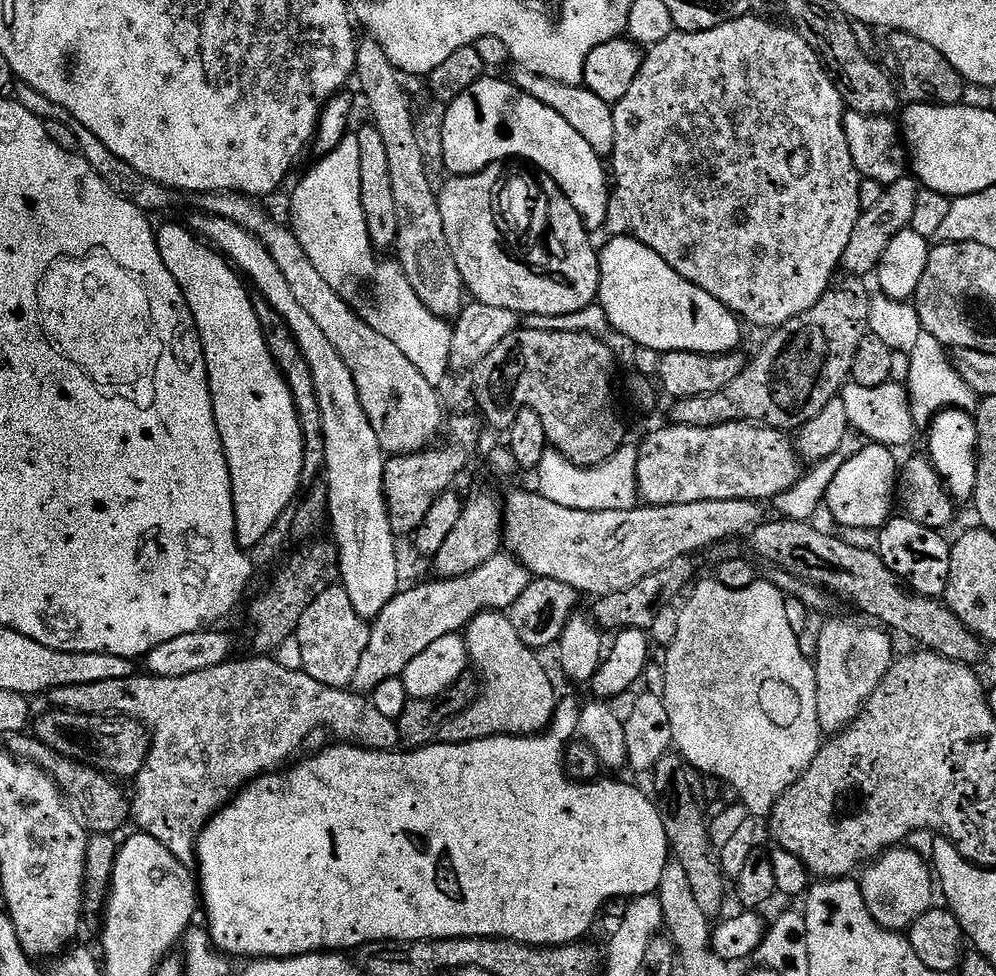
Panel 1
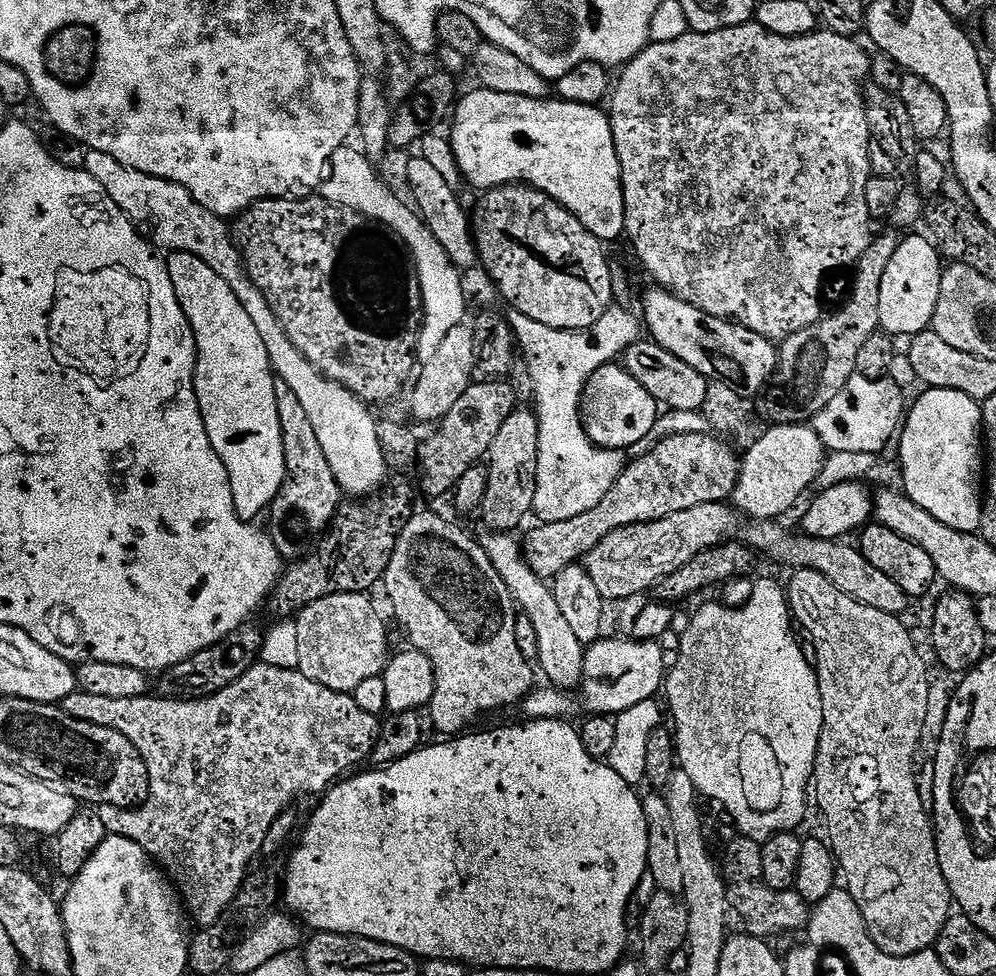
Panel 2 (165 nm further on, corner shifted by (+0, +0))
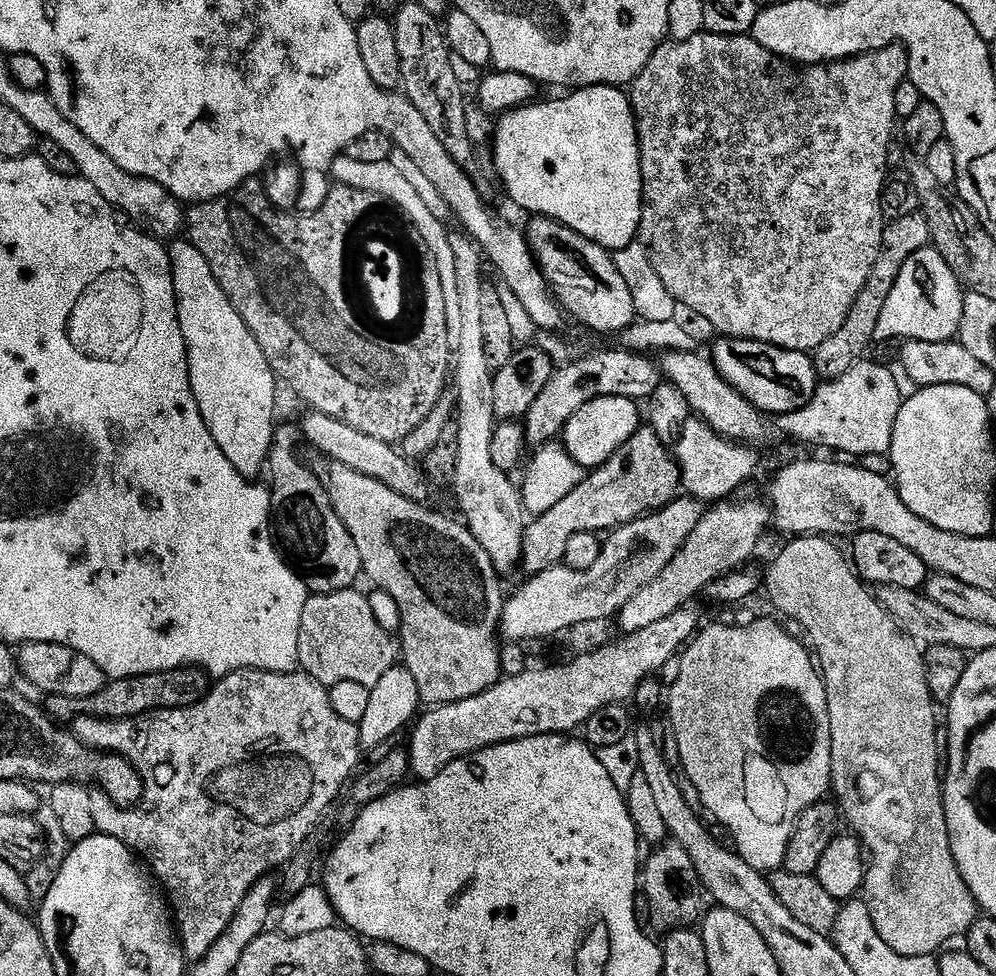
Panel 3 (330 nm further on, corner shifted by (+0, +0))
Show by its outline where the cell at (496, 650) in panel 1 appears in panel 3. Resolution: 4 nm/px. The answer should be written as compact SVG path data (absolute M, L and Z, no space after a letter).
M324 458L317 459L317 461L317 464L314 464L317 473L324 474L328 468L328 476L323 477L324 486L328 489L328 497L338 514L338 518L342 518L346 530L350 530L350 538L354 538L354 546L358 546L358 554L362 554L363 575L369 576L376 583L375 587L379 591L390 594L390 598L394 598L394 602L398 602L398 610L402 610L398 648L402 653L403 667L408 668L410 674L414 674L414 682L418 682L418 694L421 701L428 706L453 704L454 702L462 702L466 698L474 698L494 687L502 679L500 670L500 651L502 648L499 643L496 645L496 640L498 641L500 619L504 613L506 592L500 589L502 576L490 562L490 554L486 554L486 550L482 550L482 546L476 541L474 534L459 519L456 519L457 521L451 520L450 517L443 516L440 512L431 512L430 509L424 508L428 506L423 503L410 498L402 498L402 494L390 490L390 486L382 486L382 482L378 482L374 478L366 478L366 474L358 474L358 470L350 470L341 464L329 463Z

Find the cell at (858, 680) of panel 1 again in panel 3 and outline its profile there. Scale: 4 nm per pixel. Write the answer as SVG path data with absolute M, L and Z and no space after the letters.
M797 536L787 541L788 545L776 556L776 561L768 568L768 596L772 604L784 616L797 620L808 631L812 639L811 647L814 649L815 659L818 661L820 675L824 677L826 686L826 702L830 710L830 734L832 735L832 786L831 791L836 792L834 797L843 819L853 833L858 834L862 847L867 856L866 871L864 873L864 887L862 899L868 905L870 918L874 922L874 930L878 930L878 938L903 956L931 956L947 949L951 940L963 937L972 928L978 919L978 909L974 894L962 882L958 874L958 866L954 862L954 854L950 850L950 834L946 830L946 810L944 809L944 786L942 783L942 759L938 754L937 739L938 725L936 725L937 705L930 694L930 686L926 682L926 666L924 665L924 652L921 645L912 637L906 635L890 618L890 614L876 600L865 584L856 575L849 557L844 556L835 548L831 539L823 536Z

